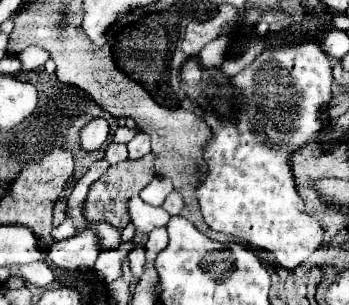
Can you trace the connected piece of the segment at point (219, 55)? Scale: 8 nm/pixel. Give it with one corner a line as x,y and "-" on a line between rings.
224,33
224,35
220,35
214,43
212,43
212,47
208,47
208,51
202,51
198,57
200,57
200,63
204,65
204,67
218,67
218,65
222,65
222,61
224,61
224,53
226,53
226,47
230,45
230,35
228,33

